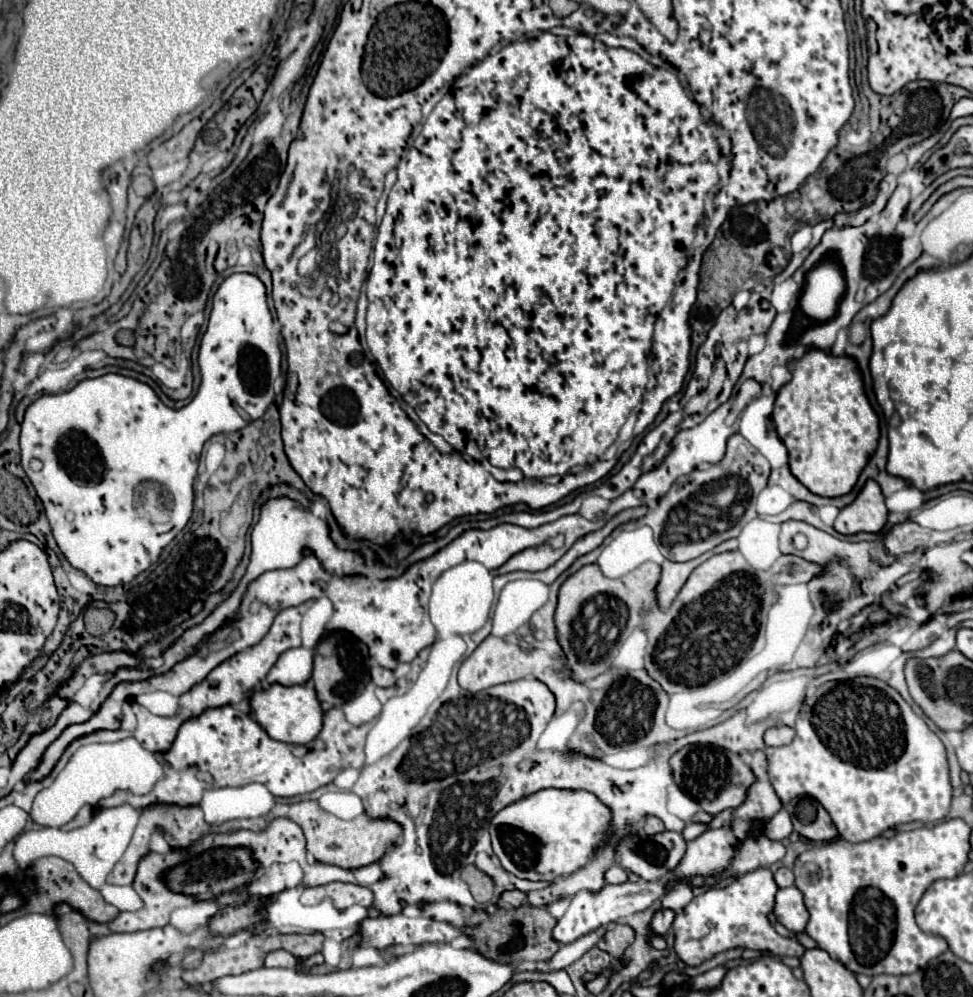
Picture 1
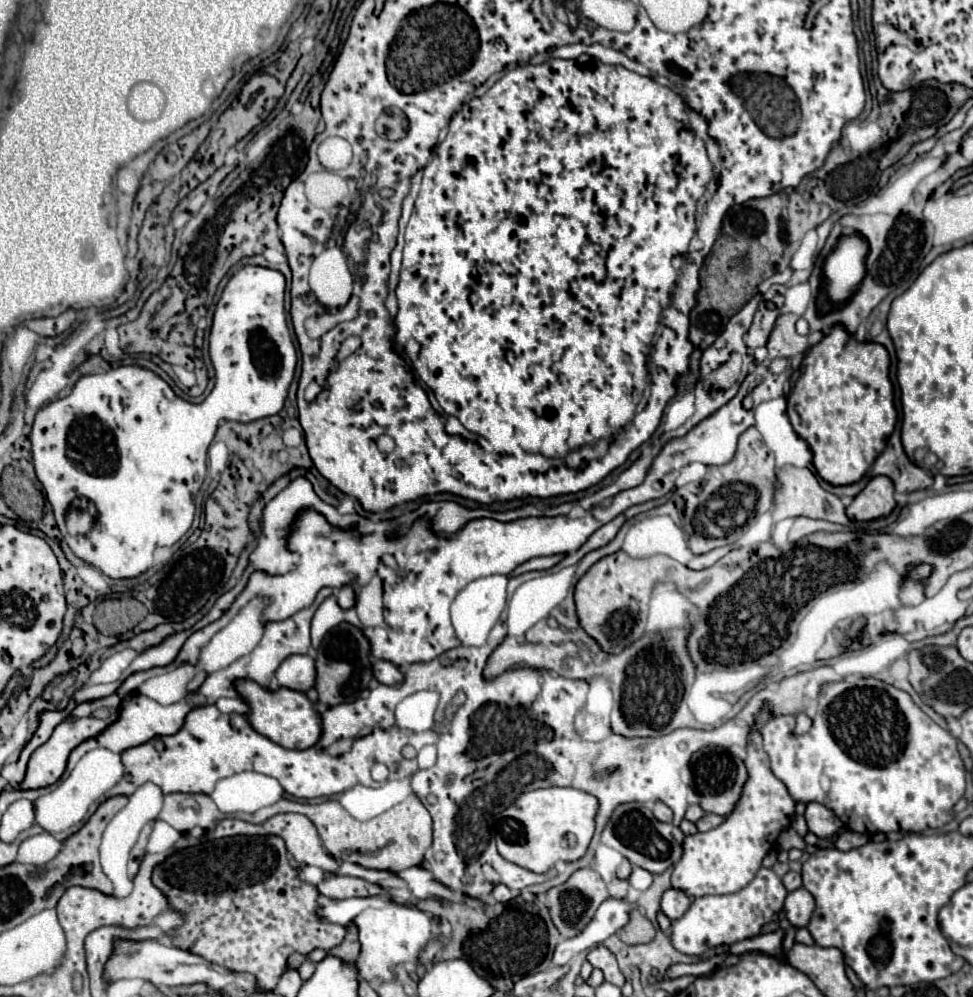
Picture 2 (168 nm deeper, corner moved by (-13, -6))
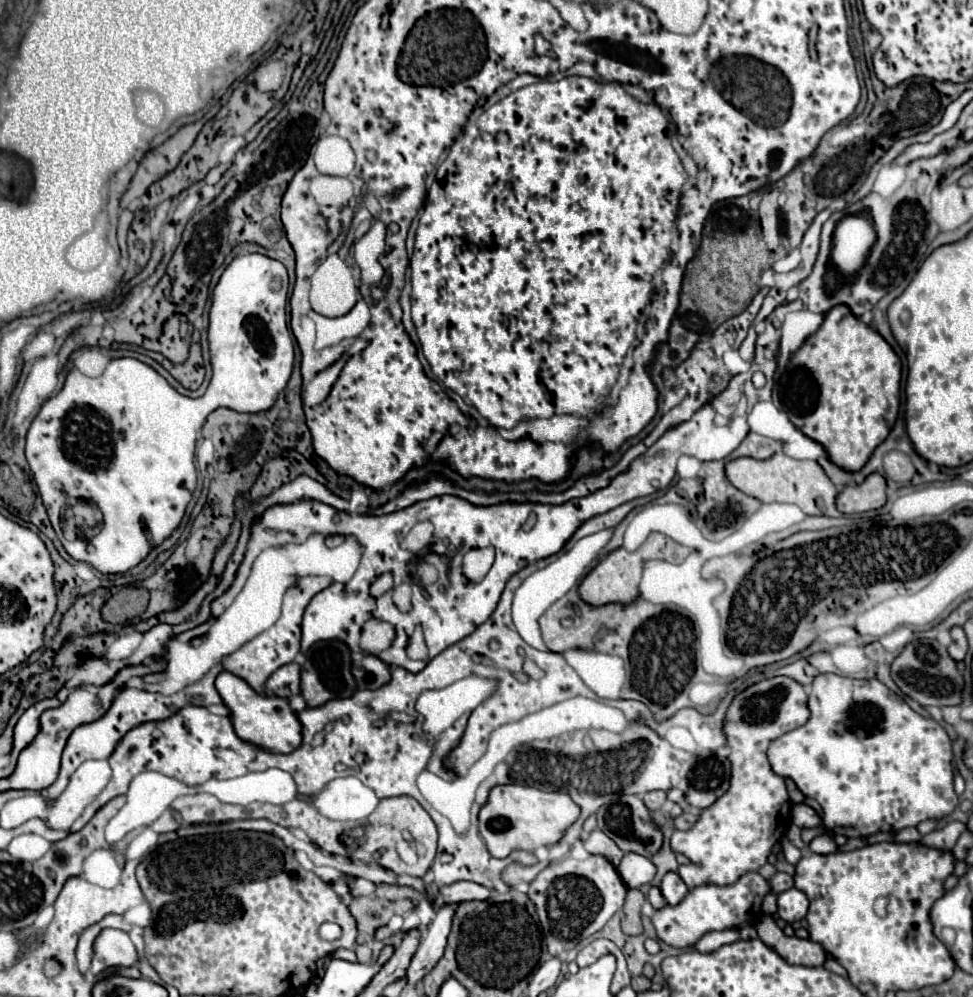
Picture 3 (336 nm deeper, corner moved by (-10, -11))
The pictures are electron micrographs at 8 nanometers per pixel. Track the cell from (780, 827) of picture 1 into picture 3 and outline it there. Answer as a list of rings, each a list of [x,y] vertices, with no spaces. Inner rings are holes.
[[[825,833],[825,835],[817,835],[817,837],[809,843],[809,849],[811,849],[813,853],[821,853],[821,855],[827,855],[827,853],[835,853],[835,851],[839,851],[837,843],[833,841],[833,837],[831,837],[829,833]]]

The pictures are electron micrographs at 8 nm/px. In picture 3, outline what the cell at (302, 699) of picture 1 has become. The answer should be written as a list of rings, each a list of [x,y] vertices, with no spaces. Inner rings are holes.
[[[227,671],[219,673],[215,687],[217,687],[223,703],[231,711],[231,721],[233,721],[235,733],[243,741],[255,743],[261,749],[273,751],[273,753],[291,753],[301,745],[303,727],[299,723],[297,713],[289,707],[287,699],[277,697],[277,695],[259,695],[247,685],[247,681],[239,679],[237,675],[231,675]]]

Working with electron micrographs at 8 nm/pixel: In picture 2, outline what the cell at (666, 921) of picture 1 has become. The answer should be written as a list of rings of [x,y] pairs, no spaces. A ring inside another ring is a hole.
[[[668,888],[664,894],[662,894],[662,912],[674,920],[674,918],[680,918],[688,906],[690,906],[690,896],[684,892],[684,890],[678,890],[678,888]]]

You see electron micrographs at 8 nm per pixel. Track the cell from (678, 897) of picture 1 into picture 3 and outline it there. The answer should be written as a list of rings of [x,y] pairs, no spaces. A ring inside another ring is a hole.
[[[773,677],[739,693],[725,719],[727,747],[731,749],[731,787],[711,807],[701,811],[691,831],[673,831],[671,849],[683,853],[689,863],[679,865],[677,875],[689,889],[701,885],[725,887],[737,883],[745,873],[767,863],[771,847],[781,841],[791,821],[791,799],[783,777],[771,771],[767,745],[775,737],[807,723],[809,707],[805,687],[789,677]]]

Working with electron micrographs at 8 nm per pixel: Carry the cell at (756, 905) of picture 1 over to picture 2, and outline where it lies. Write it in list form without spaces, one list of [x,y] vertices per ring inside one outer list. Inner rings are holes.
[[[762,868],[758,870],[758,874],[748,886],[744,886],[734,894],[694,898],[690,908],[684,912],[684,916],[678,920],[672,920],[670,942],[676,950],[684,954],[700,956],[720,944],[734,944],[744,938],[756,936],[760,934],[762,926],[770,922],[772,914],[782,910],[786,894],[788,892],[782,886],[782,880],[770,868]]]

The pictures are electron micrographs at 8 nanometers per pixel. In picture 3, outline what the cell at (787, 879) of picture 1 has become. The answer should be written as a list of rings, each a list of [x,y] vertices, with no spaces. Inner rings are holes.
[[[775,873],[775,875],[769,879],[769,883],[771,883],[773,893],[783,893],[783,891],[787,891],[787,889],[795,887],[793,877],[791,877],[791,875],[787,875],[787,873]]]

